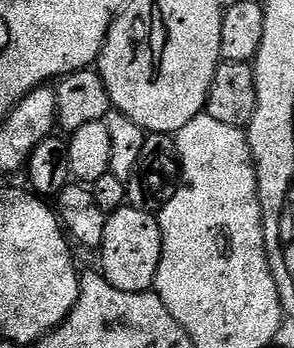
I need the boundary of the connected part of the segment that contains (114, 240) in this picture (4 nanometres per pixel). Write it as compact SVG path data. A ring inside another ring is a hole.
M122 206L108 213L101 239L99 271L115 290L147 292L152 289L161 252L161 231L150 213Z

